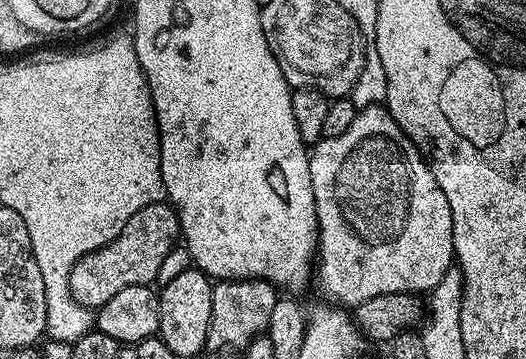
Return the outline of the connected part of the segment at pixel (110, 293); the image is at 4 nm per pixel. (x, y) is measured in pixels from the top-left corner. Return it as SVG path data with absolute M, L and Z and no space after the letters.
M161 201L141 208L141 212L129 216L129 224L121 228L114 240L77 260L67 278L73 300L88 308L98 308L124 288L151 286L159 277L165 256L169 256L180 238L179 215L174 206Z

